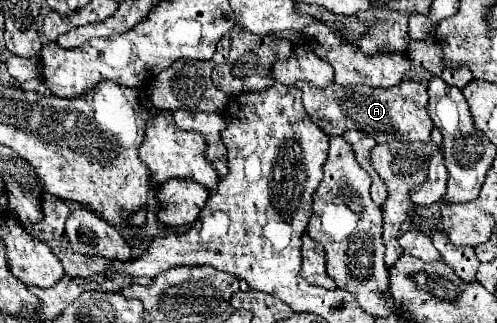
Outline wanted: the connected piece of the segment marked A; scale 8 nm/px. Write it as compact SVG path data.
M404 79L386 91L382 91L382 87L338 87L336 83L330 83L330 87L310 87L310 83L296 83L296 87L302 91L306 113L326 135L342 135L348 129L356 129L376 139L376 143L386 143L392 139L430 141L430 131L434 125L426 111L428 93L424 83Z

